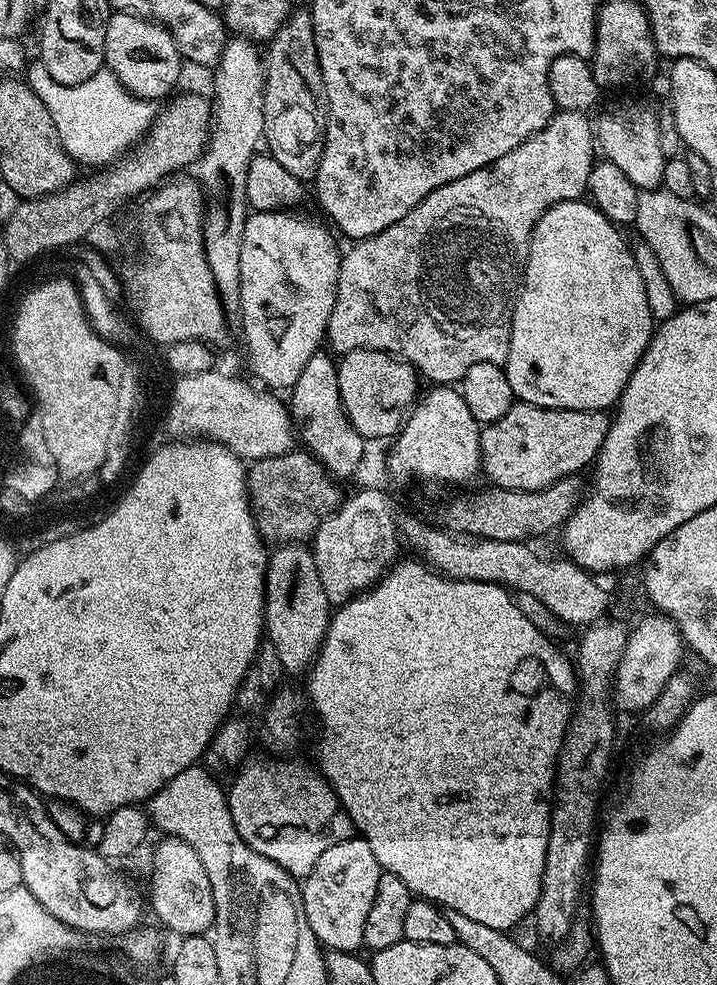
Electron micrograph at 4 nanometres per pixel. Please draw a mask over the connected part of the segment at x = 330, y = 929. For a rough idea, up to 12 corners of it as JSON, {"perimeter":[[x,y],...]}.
{"perimeter":[[362,838],[314,862],[300,898],[325,949],[355,953],[382,869]]}

